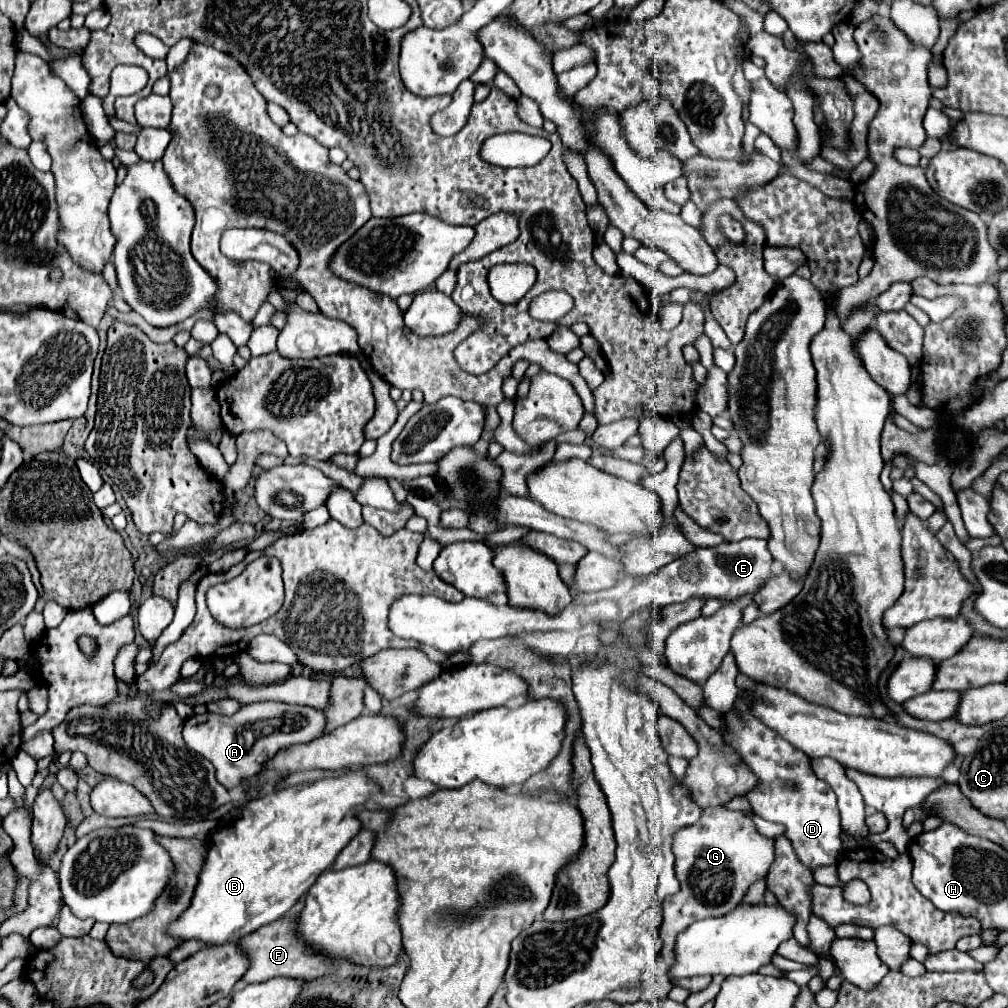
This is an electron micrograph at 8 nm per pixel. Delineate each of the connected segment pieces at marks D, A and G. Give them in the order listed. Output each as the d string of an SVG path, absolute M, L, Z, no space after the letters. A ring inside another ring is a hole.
M739 692L735 710L741 712L741 718L737 718L735 714L725 716L729 732L723 734L723 738L729 746L735 748L741 760L753 770L753 774L761 782L753 792L747 794L753 812L763 820L785 826L785 838L791 840L797 858L809 870L815 870L819 866L839 864L843 848L839 840L841 824L839 824L839 808L835 792L829 788L829 784L821 782L813 774L805 752L799 752L797 748L787 744L787 740L781 740L777 732L765 728L765 724L761 724L749 712L747 704L749 704L749 692ZM789 782L793 782L795 788L789 788L787 786Z
M255 702L241 706L233 716L197 714L189 716L183 726L183 740L187 748L205 756L217 770L217 780L227 788L241 786L243 780L263 772L265 764L275 758L279 750L295 744L307 744L321 736L325 716L321 710L309 706L295 706L285 702Z
M705 808L697 824L681 828L673 836L675 854L675 874L681 882L681 890L663 902L663 958L667 966L673 966L675 938L687 926L703 918L723 916L735 910L747 888L759 878L767 876L773 862L773 840L757 832L753 820L743 812L733 812L729 808Z

